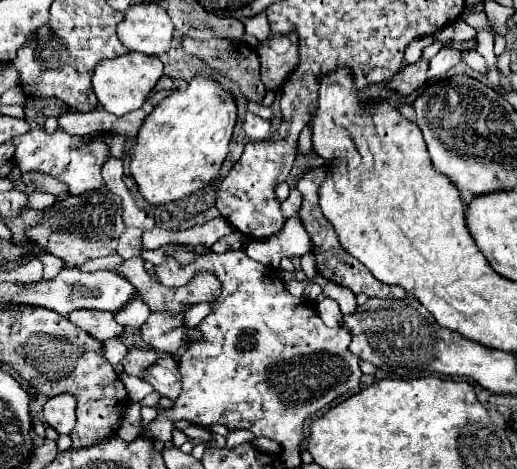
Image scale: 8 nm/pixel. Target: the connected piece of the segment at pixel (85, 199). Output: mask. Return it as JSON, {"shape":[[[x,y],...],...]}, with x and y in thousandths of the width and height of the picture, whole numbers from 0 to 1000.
{"shape":[[[180,403],[149,420],[130,416],[103,441],[87,450],[87,471],[56,488],[52,505],[68,514],[91,539],[118,548],[137,565],[161,565],[172,552],[222,544],[226,505],[238,497],[242,480],[234,467],[234,424],[211,403]]]}

